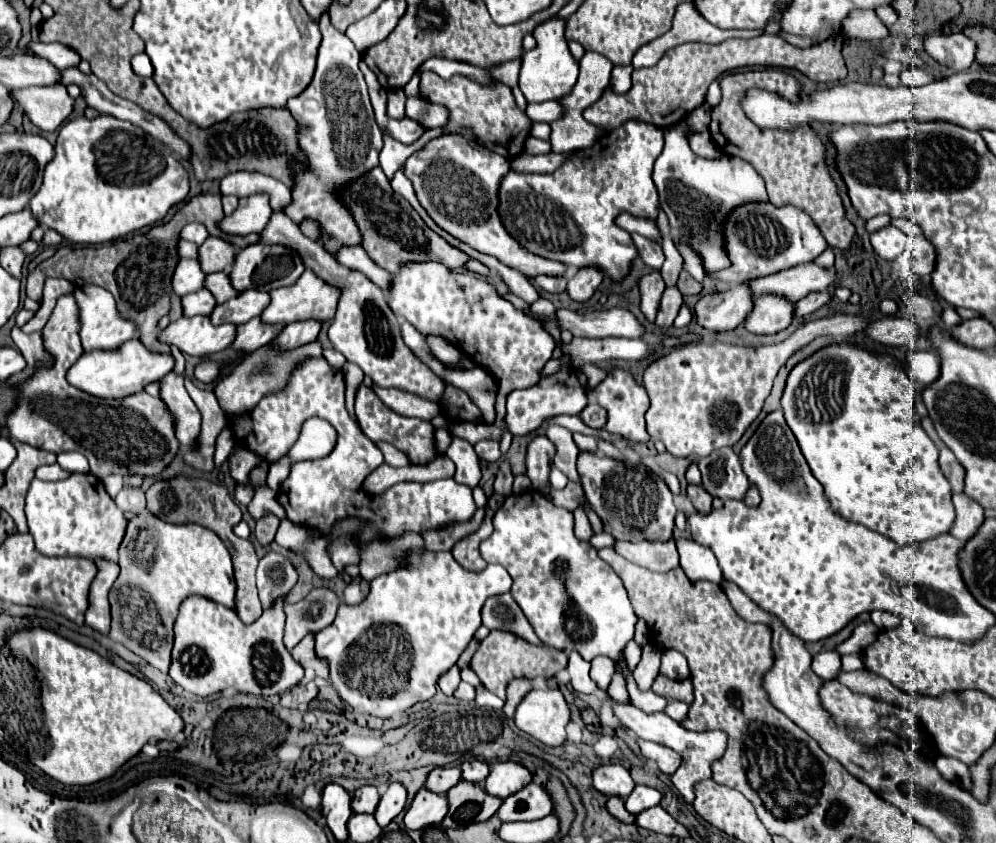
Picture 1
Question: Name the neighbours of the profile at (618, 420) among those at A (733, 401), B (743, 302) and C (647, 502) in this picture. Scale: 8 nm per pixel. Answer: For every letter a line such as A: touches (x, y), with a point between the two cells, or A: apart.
A: touches (646, 411)
B: apart
C: apart

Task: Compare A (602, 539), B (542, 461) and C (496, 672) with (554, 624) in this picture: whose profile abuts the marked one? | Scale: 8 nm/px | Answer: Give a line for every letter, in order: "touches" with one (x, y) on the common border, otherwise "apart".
A: touches (593, 545)
B: touches (538, 490)
C: touches (555, 647)

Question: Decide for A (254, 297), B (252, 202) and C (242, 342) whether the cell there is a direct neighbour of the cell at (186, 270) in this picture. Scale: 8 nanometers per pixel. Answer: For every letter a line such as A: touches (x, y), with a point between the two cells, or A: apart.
A: apart
B: apart
C: apart

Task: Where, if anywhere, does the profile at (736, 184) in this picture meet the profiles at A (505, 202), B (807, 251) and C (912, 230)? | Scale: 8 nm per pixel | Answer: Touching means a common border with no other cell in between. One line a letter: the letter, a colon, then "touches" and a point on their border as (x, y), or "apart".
A: touches (653, 167)
B: touches (723, 237)
C: apart

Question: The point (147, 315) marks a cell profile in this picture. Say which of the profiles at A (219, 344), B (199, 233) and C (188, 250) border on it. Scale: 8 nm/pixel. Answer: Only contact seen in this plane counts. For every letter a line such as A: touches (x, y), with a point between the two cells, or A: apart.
A: touches (160, 340)
B: touches (195, 222)
C: touches (177, 249)

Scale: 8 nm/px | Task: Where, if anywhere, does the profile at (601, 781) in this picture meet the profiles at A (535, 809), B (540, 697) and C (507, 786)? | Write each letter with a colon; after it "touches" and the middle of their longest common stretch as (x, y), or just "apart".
A: apart
B: apart
C: apart

